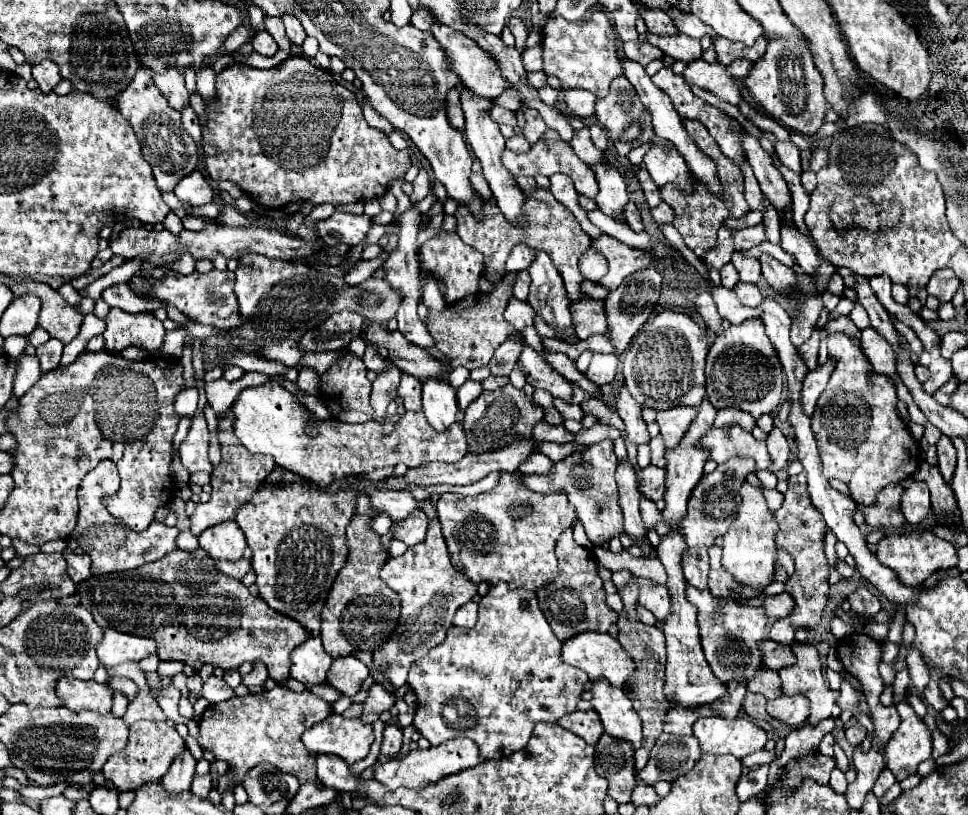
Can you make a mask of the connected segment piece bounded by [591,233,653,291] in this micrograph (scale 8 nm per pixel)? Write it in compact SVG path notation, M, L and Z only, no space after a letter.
M605 233L599 235L597 239L591 239L591 245L603 257L607 257L609 271L599 281L599 285L605 287L607 291L615 291L623 283L625 277L629 277L631 273L635 273L639 269L647 269L653 263L653 255L649 251L629 247L629 245L617 241L615 237L609 237Z

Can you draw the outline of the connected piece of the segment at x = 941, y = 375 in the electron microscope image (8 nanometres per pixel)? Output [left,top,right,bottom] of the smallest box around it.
[923,345,951,395]

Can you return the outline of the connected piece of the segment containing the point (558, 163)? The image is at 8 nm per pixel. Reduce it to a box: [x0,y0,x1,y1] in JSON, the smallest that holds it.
[501,129,597,199]

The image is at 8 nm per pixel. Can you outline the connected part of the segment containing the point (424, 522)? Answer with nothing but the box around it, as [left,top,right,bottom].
[391,511,429,545]

